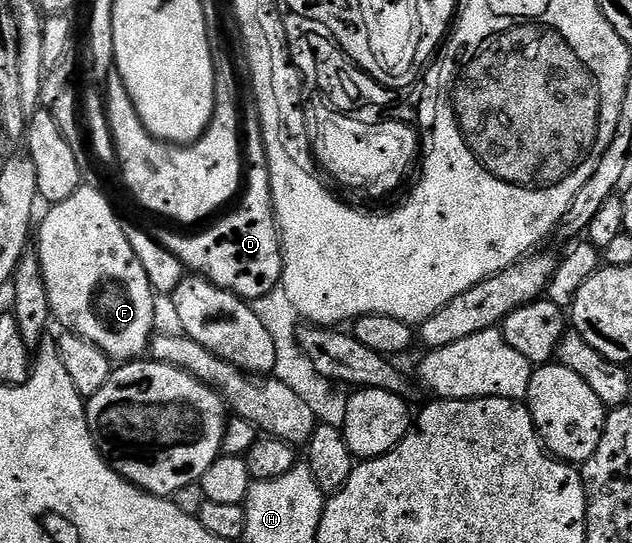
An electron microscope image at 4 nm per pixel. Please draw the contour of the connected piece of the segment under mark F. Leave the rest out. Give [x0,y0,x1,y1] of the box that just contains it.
[37,185,157,361]

